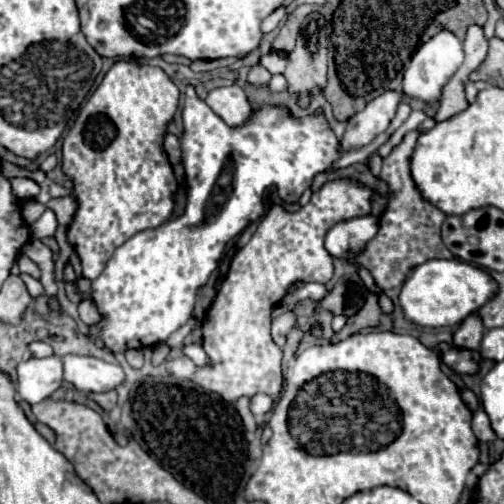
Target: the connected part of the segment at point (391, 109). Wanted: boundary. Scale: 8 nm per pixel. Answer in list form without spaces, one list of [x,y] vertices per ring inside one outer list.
[[[397,89],[397,91],[385,91],[383,95],[369,101],[361,113],[353,115],[347,121],[347,131],[343,135],[341,149],[349,151],[349,149],[365,147],[377,135],[385,133],[385,129],[389,127],[391,119],[397,113],[401,99],[403,99],[403,91]]]

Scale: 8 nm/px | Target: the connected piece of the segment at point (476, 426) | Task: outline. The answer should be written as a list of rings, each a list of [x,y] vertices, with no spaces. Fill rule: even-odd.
[[[479,407],[479,409],[473,411],[473,433],[477,435],[479,441],[485,441],[485,443],[491,443],[495,439],[495,433],[491,429],[489,417],[485,415],[483,407]]]

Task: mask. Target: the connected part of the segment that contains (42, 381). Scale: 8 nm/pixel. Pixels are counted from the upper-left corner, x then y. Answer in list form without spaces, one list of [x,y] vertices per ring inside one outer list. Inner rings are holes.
[[[57,355],[37,359],[31,357],[17,367],[17,393],[35,405],[63,385],[63,361]]]

